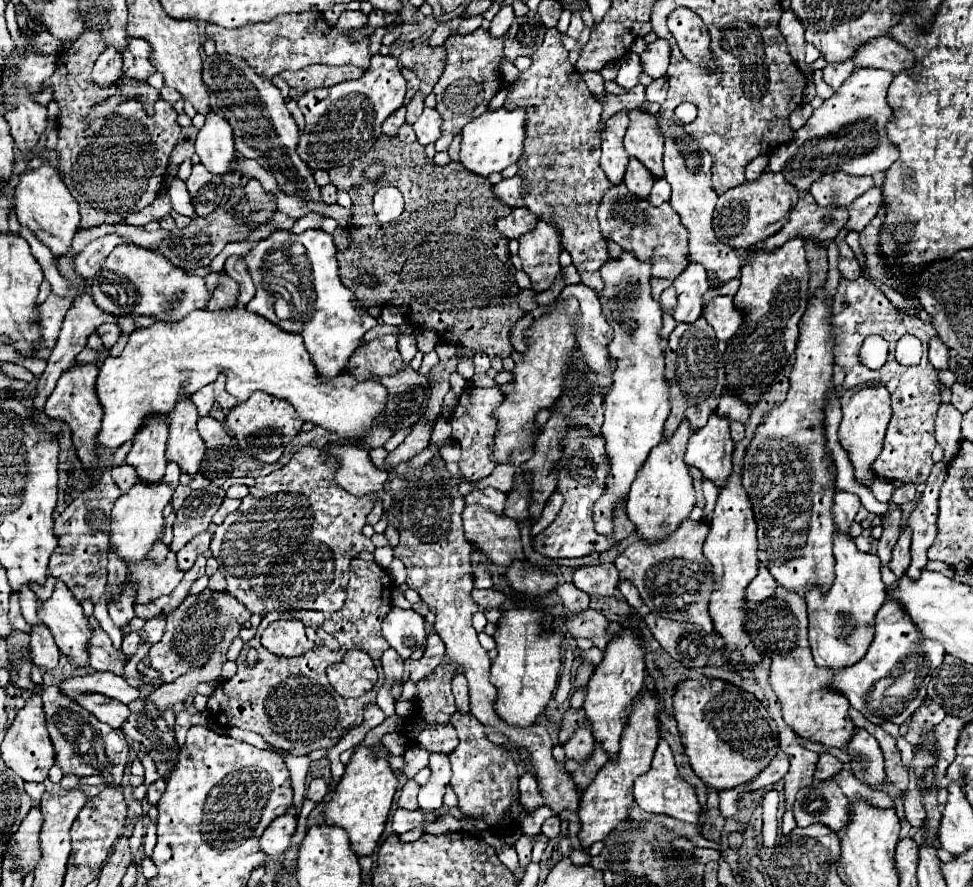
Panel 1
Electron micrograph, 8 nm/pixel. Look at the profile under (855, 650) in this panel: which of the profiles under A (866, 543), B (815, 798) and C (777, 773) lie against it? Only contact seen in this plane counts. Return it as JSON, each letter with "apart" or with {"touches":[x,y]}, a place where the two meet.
{"A":{"touches":[861,549]},"B":"apart","C":"apart"}

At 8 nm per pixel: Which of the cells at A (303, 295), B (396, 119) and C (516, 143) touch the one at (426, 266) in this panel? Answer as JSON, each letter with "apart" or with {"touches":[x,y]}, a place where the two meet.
{"A":{"touches":[345,285]},"B":{"touches":[388,135]},"C":{"touches":[470,170]}}

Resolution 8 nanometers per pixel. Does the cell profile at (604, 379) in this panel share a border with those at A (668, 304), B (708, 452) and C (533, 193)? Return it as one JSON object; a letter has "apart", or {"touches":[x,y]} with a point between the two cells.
{"A":"apart","B":"apart","C":{"touches":[589,286]}}

